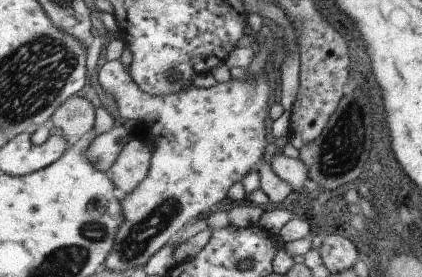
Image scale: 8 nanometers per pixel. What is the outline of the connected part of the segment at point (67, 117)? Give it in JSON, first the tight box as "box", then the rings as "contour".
{"box":[49,96,93,145],"contour":[[[71,96],[53,113],[49,125],[60,127],[67,145],[74,144],[93,128],[93,105],[81,96]]]}

